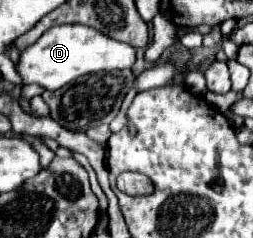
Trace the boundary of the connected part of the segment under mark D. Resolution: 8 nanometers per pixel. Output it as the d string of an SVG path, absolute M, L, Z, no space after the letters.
M56 25L50 27L34 45L22 51L20 61L16 63L16 71L22 77L24 85L40 85L46 91L56 91L66 83L90 75L96 71L112 71L112 69L128 69L136 59L136 49L98 33L86 25Z

